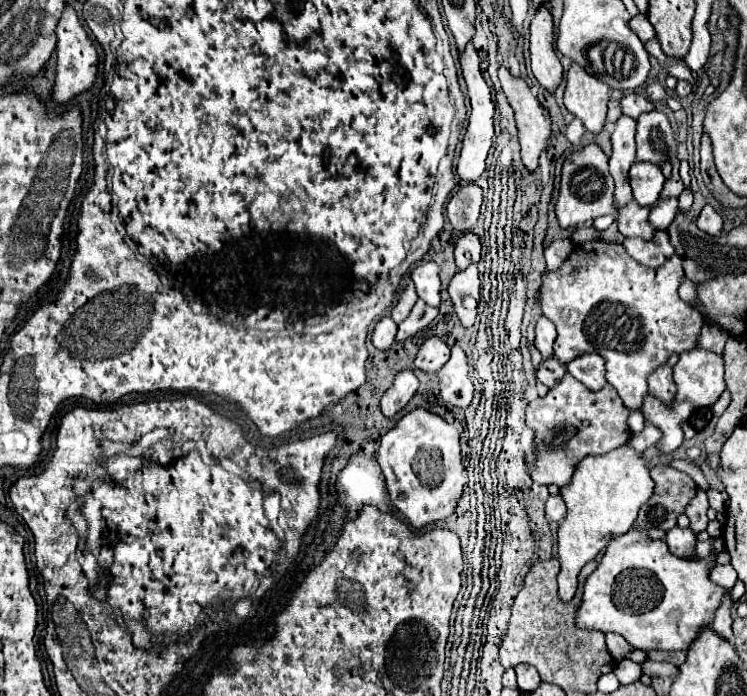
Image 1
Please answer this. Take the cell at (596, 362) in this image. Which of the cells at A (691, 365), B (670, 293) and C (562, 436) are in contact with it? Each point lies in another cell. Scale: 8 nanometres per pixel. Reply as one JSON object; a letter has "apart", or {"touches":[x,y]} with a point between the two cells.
{"A":"apart","B":{"touches":[587,352]},"C":{"touches":[584,384]}}

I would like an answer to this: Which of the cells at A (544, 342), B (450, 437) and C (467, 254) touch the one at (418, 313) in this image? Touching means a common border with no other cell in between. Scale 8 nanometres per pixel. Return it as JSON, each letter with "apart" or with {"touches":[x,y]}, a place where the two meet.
{"A":"apart","B":"apart","C":"apart"}

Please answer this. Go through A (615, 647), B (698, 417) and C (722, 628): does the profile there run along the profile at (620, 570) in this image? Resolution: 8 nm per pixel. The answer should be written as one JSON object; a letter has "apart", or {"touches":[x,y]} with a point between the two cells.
{"A":{"touches":[621,636]},"B":"apart","C":{"touches":[717,608]}}

